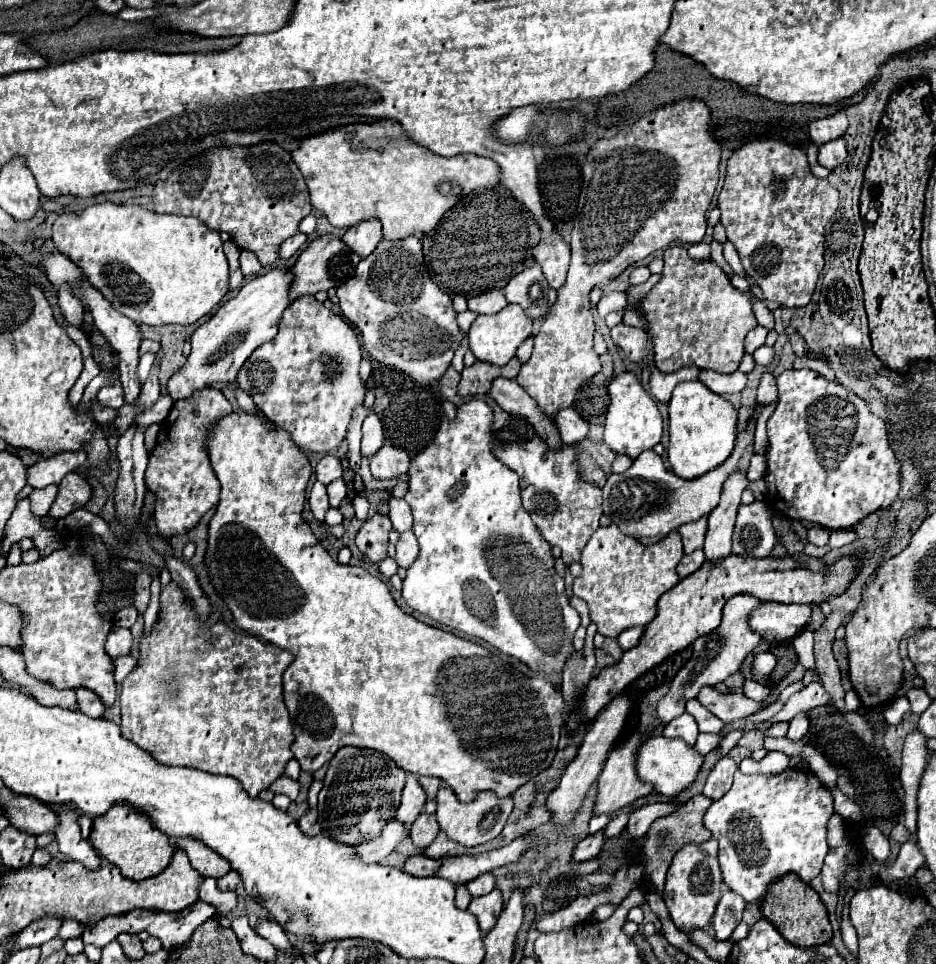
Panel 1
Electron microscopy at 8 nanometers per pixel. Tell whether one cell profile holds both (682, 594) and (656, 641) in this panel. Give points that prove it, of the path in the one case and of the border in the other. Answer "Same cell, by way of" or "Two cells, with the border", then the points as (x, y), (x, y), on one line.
Same cell, by way of (659, 636)

